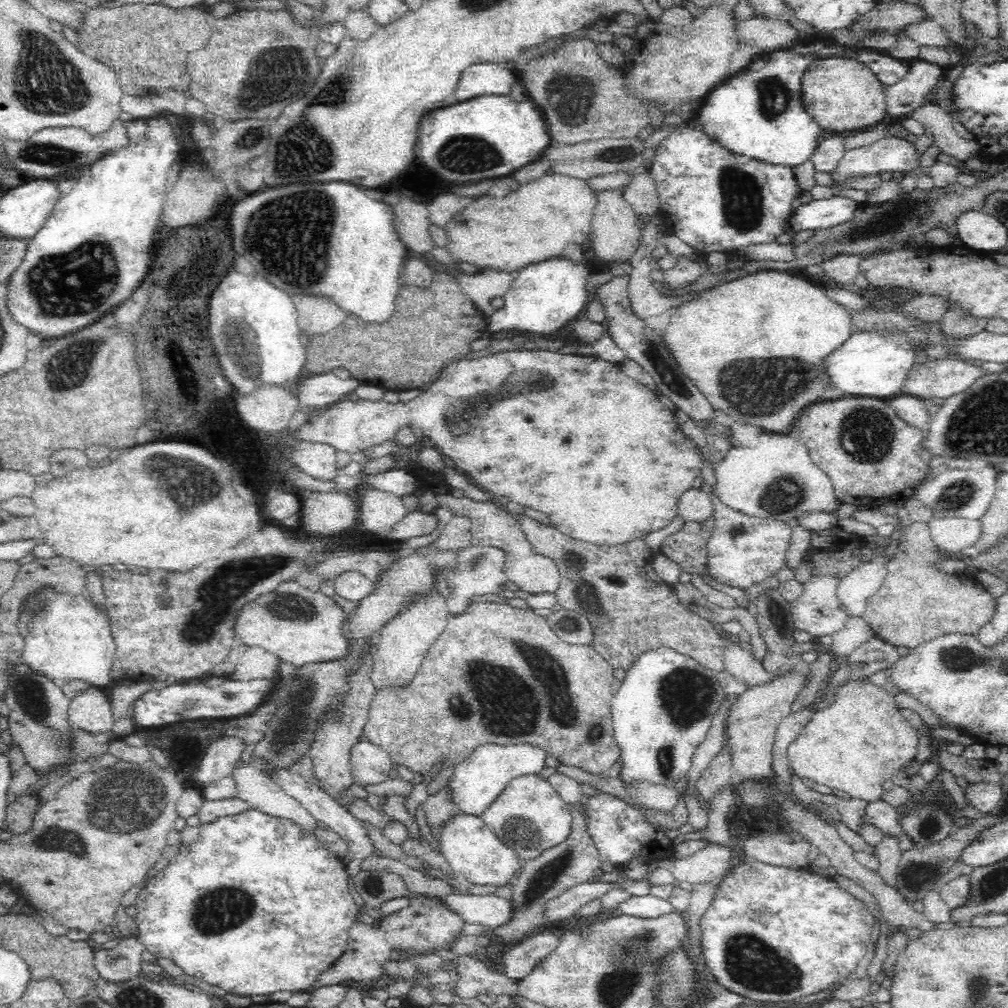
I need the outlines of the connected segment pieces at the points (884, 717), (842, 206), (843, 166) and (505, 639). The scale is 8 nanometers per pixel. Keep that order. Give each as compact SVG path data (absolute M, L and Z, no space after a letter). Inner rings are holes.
M862 679L846 683L834 695L837 699L828 701L820 710L814 711L810 722L786 746L789 768L799 776L811 778L833 790L837 788L846 791L851 797L864 799L868 803L877 801L881 797L884 780L890 779L895 771L902 769L904 763L915 758L916 745L922 731L916 730L901 716L891 694L864 683Z
M840 194L812 200L794 210L790 217L791 230L798 232L806 228L830 228L830 226L848 222L861 207L862 203L842 197Z
M883 133L870 144L842 150L837 178L846 174L880 174L883 172L918 173L922 155L918 146L906 138Z
M477 602L472 603L463 613L448 614L448 622L446 622L446 630L440 632L440 636L434 640L434 644L430 645L426 656L418 666L418 670L410 680L395 682L387 681L382 684L374 693L370 701L367 722L363 731L366 734L366 740L381 746L386 752L389 752L391 759L395 765L405 764L415 772L421 771L424 777L431 768L433 762L438 758L444 758L444 764L457 765L462 762L478 746L482 744L482 740L500 741L502 744L510 744L511 741L526 740L533 741L534 744L541 744L545 748L548 755L559 759L563 764L579 766L587 769L592 773L602 773L608 770L622 756L621 745L614 736L613 716L611 711L611 700L614 696L614 690L618 688L618 678L614 676L613 665L601 655L594 646L586 646L580 644L568 643L562 639L550 628L547 618L542 617L534 610L525 611L520 608L506 605L505 603ZM452 702L464 702L468 706L468 714L462 716Z

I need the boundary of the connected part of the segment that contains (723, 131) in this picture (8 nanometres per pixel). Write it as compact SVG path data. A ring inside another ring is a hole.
M793 48L770 52L766 60L741 69L708 93L708 98L700 108L700 126L734 152L744 152L794 167L803 164L812 156L824 135L821 126L806 110L803 100L802 77L810 62L812 59L798 54Z

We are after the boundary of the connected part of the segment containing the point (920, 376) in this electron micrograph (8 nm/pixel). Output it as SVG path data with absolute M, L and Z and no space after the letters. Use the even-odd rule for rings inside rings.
M949 357L916 362L907 370L901 391L920 399L946 399L969 388L984 372L972 364Z

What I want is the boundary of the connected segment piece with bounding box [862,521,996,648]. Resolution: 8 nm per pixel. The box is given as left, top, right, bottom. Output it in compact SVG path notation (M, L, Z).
M912 521L912 524L906 526L894 556L887 561L887 572L882 578L882 584L865 601L866 607L862 616L869 622L876 636L895 648L914 648L915 645L930 641L943 633L966 632L976 635L980 626L990 620L990 616L994 614L995 596L988 592L977 577L964 573L942 572L938 568L938 562L949 559L950 556L952 553L940 548L933 541L929 522Z

